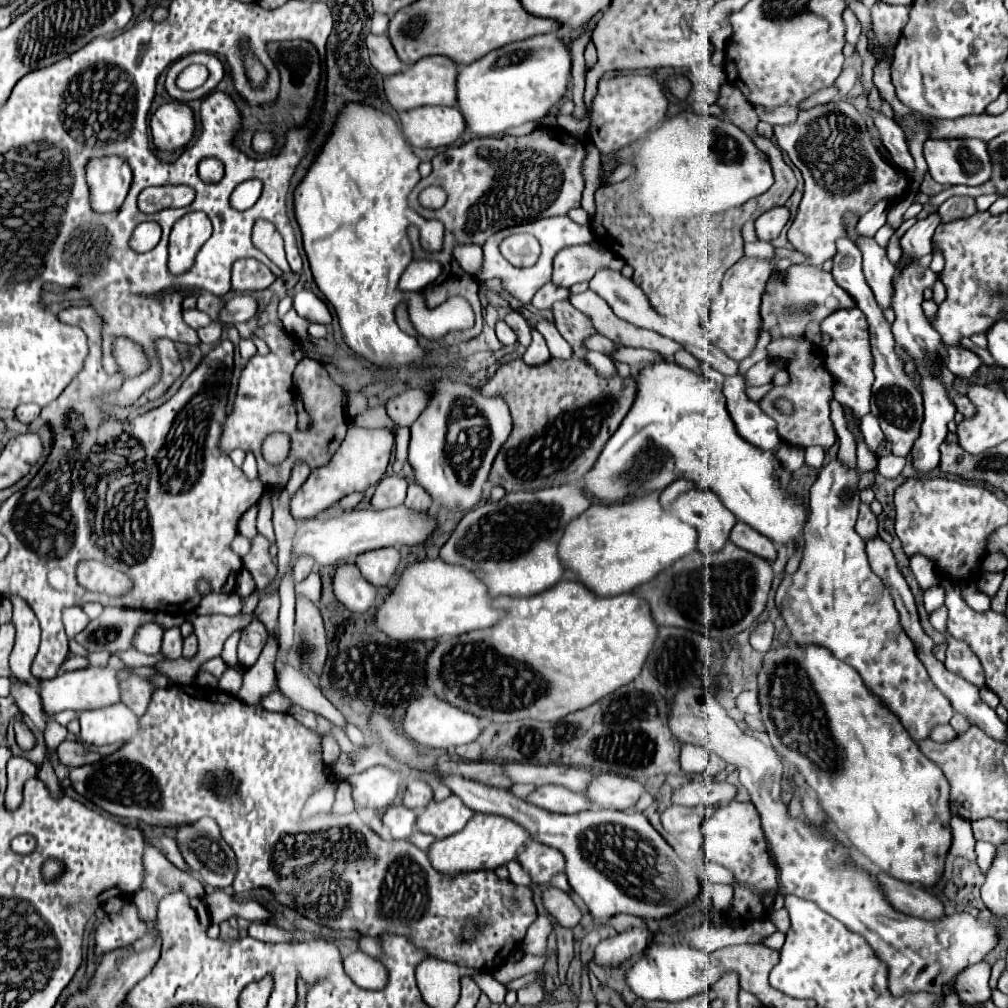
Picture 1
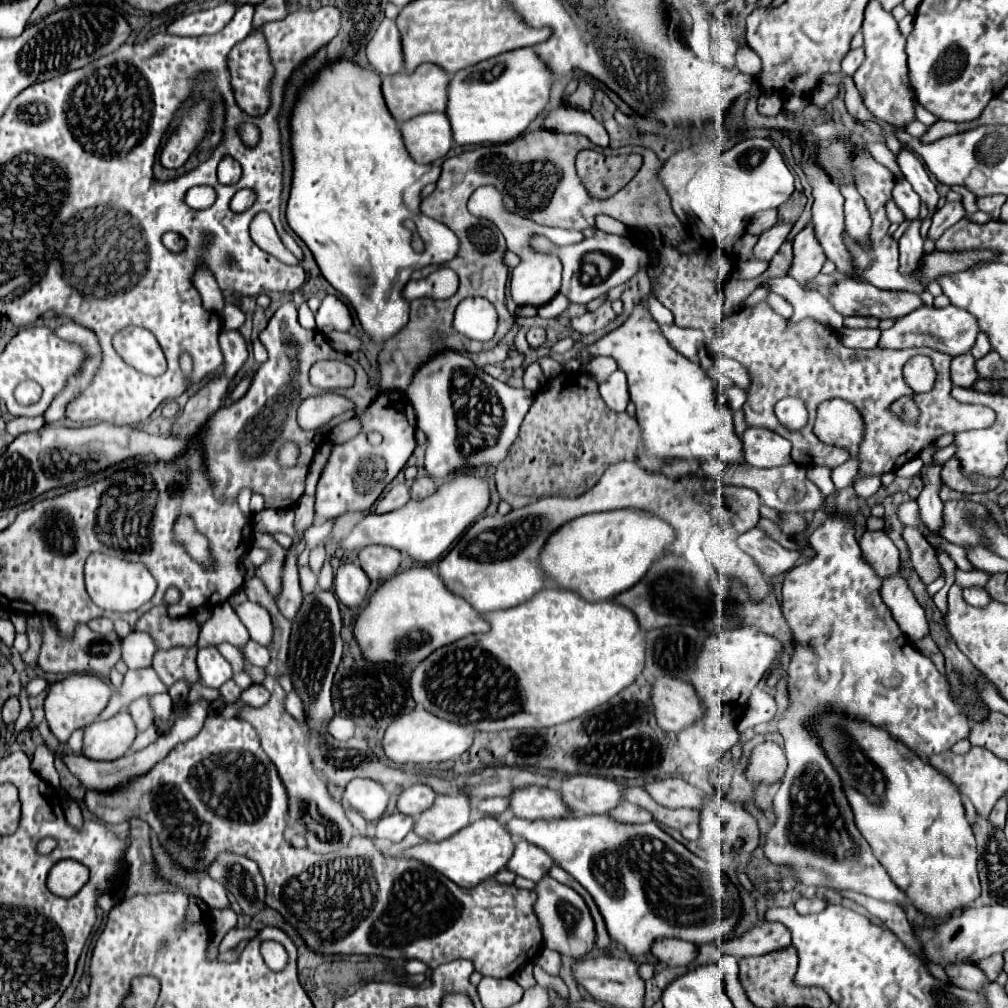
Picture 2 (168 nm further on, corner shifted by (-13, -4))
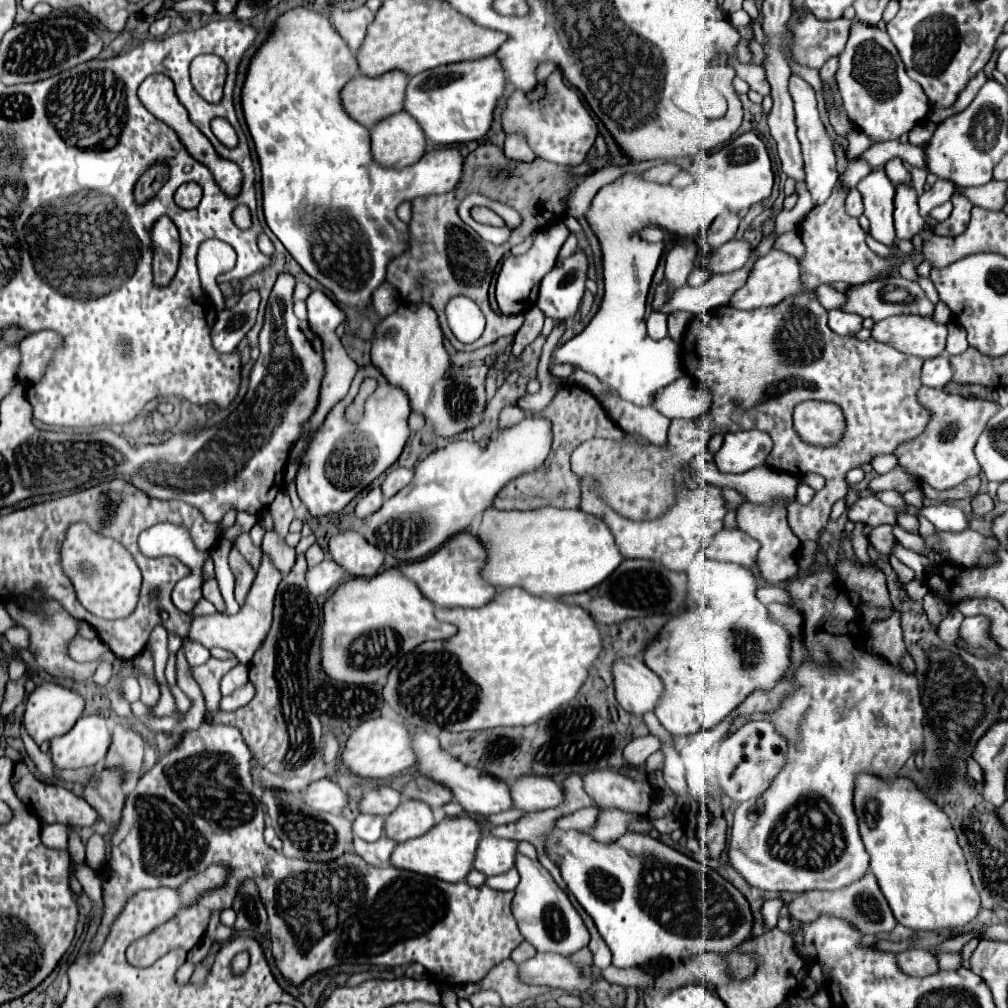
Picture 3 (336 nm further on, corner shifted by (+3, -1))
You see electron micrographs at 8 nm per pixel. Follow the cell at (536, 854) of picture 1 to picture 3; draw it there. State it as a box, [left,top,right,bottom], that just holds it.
[472,836,516,876]

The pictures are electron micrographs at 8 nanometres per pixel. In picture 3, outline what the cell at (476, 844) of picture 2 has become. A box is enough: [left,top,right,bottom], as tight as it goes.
[390,816,480,882]

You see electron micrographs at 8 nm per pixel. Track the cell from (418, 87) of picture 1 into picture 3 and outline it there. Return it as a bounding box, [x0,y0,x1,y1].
[340,70,408,130]

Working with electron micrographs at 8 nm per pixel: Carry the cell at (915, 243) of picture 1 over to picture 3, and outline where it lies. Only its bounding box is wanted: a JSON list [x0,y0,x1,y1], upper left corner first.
[918,178,956,216]

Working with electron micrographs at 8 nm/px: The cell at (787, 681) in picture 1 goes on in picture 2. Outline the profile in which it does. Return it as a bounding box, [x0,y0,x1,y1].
[816,715,980,917]

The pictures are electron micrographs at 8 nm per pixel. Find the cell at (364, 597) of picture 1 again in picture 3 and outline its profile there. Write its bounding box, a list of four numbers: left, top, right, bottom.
[306,560,344,596]

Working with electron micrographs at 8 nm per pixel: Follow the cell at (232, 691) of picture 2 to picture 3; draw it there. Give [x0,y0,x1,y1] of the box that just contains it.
[220,664,248,696]

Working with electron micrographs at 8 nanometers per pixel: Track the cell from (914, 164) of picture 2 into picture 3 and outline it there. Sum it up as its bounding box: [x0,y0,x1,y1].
[894,186,926,240]

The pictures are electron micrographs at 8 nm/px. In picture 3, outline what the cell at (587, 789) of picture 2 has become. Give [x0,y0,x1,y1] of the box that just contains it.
[510,776,562,812]

